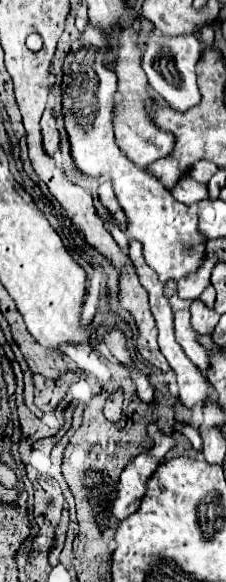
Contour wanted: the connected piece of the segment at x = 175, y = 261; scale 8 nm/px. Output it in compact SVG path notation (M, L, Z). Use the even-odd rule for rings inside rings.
M87 26L85 32L81 34L81 38L71 46L71 52L67 54L65 64L63 64L63 86L61 86L63 116L65 116L65 128L67 128L69 142L71 142L73 162L85 176L113 180L119 204L123 206L123 210L127 214L127 234L133 240L139 240L143 244L145 260L159 274L161 282L167 282L169 276L193 274L193 272L197 272L199 264L203 264L203 260L205 260L207 238L199 232L197 214L189 206L177 202L171 196L171 192L161 182L157 182L153 176L149 176L141 168L135 168L135 164L131 164L131 160L127 160L127 156L123 156L123 150L115 144L113 124L111 124L111 100L115 96L115 74L111 72L111 68L103 66L105 50L107 50L107 40L103 40L103 32Z

